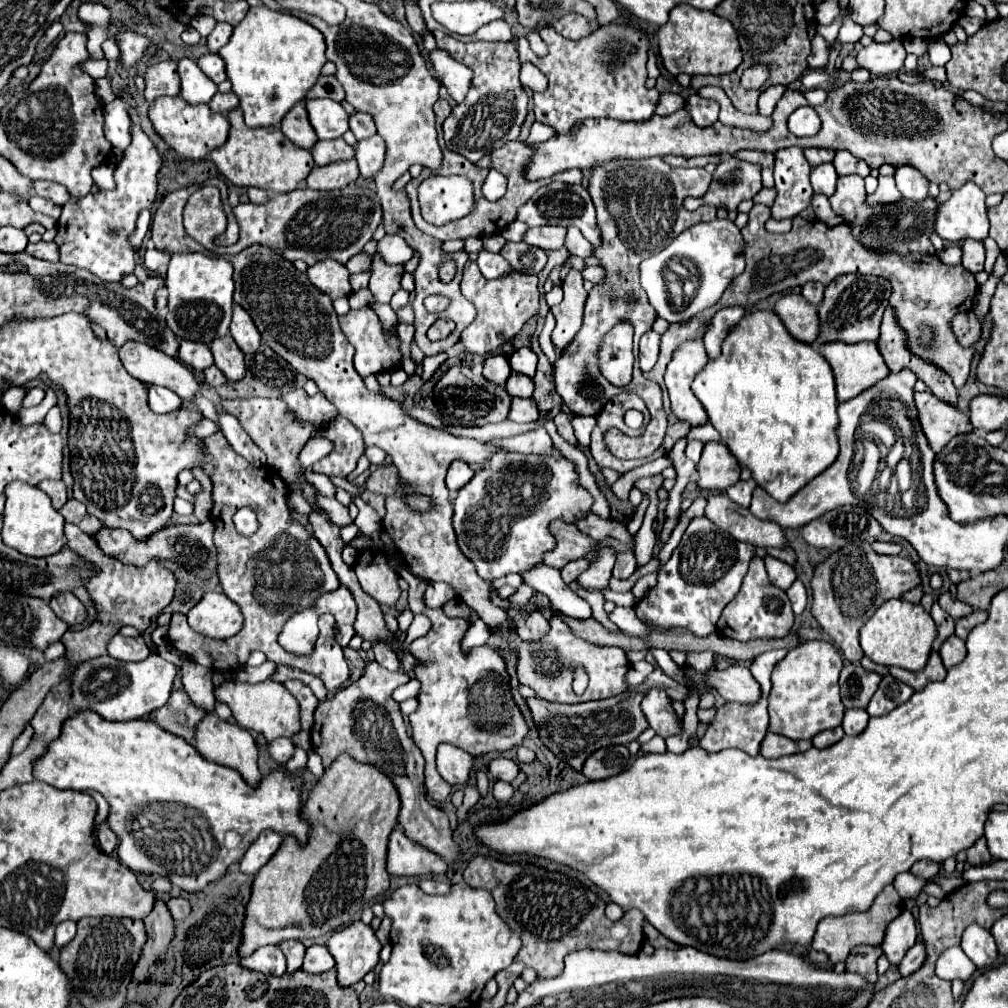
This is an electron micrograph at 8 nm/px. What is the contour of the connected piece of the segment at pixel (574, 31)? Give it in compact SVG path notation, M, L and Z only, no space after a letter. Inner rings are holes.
M565 15L557 21L553 21L553 29L563 35L565 39L583 39L585 35L591 35L593 31L597 31L599 23L597 21L587 21L581 15Z

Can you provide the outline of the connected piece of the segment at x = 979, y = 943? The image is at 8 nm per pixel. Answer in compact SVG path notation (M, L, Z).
M969 925L963 933L961 939L961 949L965 955L981 969L981 967L991 967L997 961L997 945L993 935L979 927L979 925Z

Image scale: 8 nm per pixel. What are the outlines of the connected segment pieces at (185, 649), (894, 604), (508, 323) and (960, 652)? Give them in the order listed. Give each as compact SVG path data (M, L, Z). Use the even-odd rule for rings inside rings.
M223 433L207 437L205 445L213 463L217 465L217 471L211 475L215 503L211 509L211 521L217 527L213 541L219 551L217 574L225 595L241 607L245 623L235 637L215 641L195 633L189 627L187 617L177 611L173 613L169 625L169 643L191 661L205 665L211 671L235 671L245 665L253 649L259 649L275 665L287 665L319 675L327 691L337 691L349 681L351 669L343 655L343 647L335 641L335 619L331 615L319 615L321 633L313 655L293 657L277 643L277 635L281 633L281 627L289 615L295 615L299 609L309 609L323 593L335 591L339 587L339 579L331 569L325 549L293 517L287 491L289 485L277 471L273 471L273 467L255 467L253 463L245 461L245 457L233 451ZM245 505L251 505L259 515L261 529L253 537L241 537L233 525L235 511Z
M903 599L885 601L873 617L861 627L861 647L865 655L881 665L897 665L909 671L921 671L929 659L931 645L937 637L937 627L931 615L921 607Z
M467 261L463 271L463 295L475 305L475 321L461 333L461 345L473 355L487 357L497 347L507 343L521 331L521 327L539 311L541 293L537 289L537 275L505 275L505 279L483 279L479 267L473 261Z
M951 635L943 645L941 645L941 659L943 659L943 665L947 669L959 665L965 655L967 655L967 649L965 649L965 641L961 641L957 635Z

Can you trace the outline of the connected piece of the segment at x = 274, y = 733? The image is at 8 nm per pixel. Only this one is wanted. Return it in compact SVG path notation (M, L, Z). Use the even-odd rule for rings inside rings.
M229 679L215 691L215 695L217 695L217 699L225 701L231 707L233 717L237 719L237 723L241 727L263 733L267 741L273 741L277 737L293 737L295 733L301 731L299 703L295 697L289 695L289 691L285 691L283 683L275 683L275 681L267 679L261 683L249 685L249 683Z

